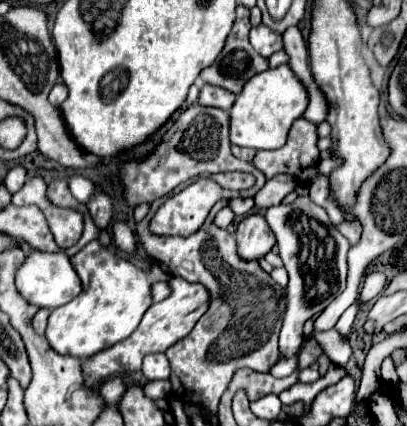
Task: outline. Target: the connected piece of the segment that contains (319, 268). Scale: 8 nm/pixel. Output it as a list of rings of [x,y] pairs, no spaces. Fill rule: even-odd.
[[[300,196],[294,204],[278,204],[266,210],[266,222],[270,224],[276,244],[280,248],[280,258],[290,276],[286,288],[286,314],[280,330],[280,358],[288,360],[298,354],[304,340],[302,326],[308,318],[320,314],[328,302],[332,302],[346,288],[346,254],[350,242],[340,236],[340,232],[330,224],[324,208],[312,204],[308,196]]]

